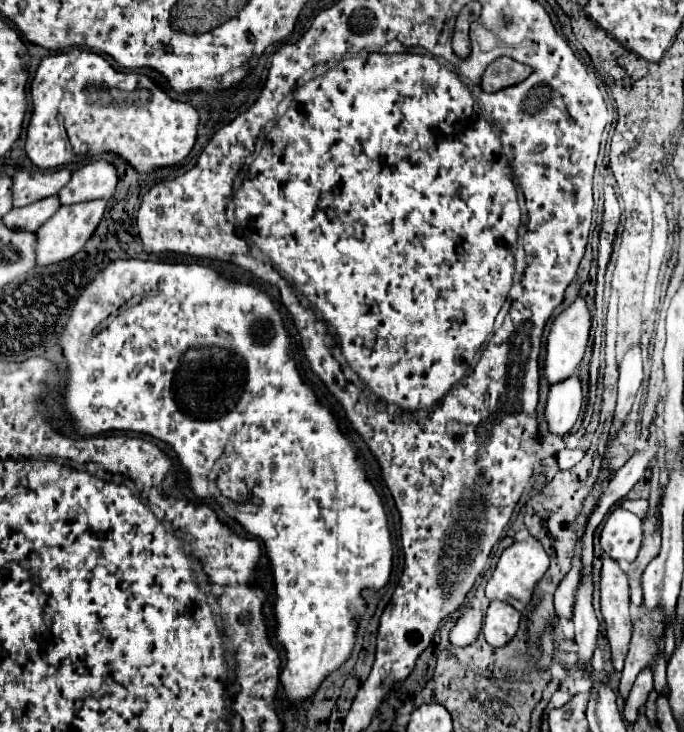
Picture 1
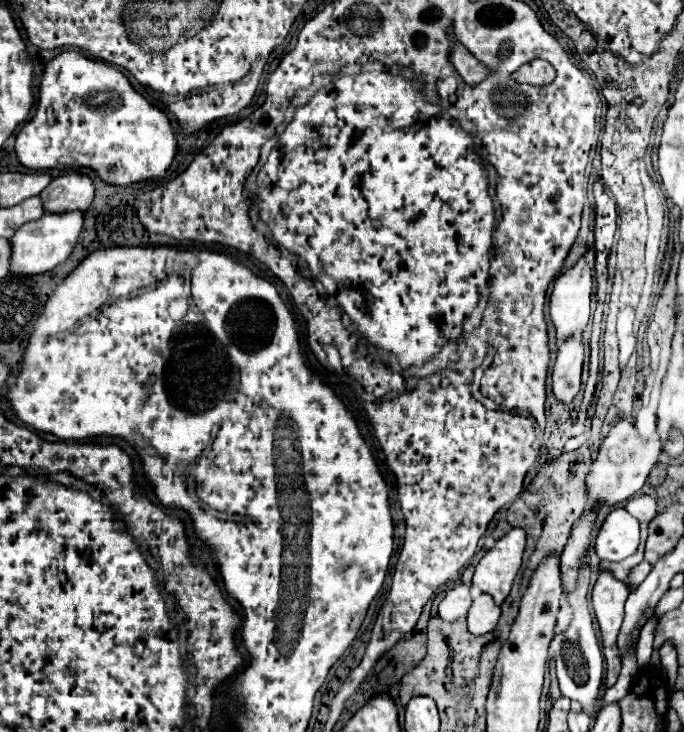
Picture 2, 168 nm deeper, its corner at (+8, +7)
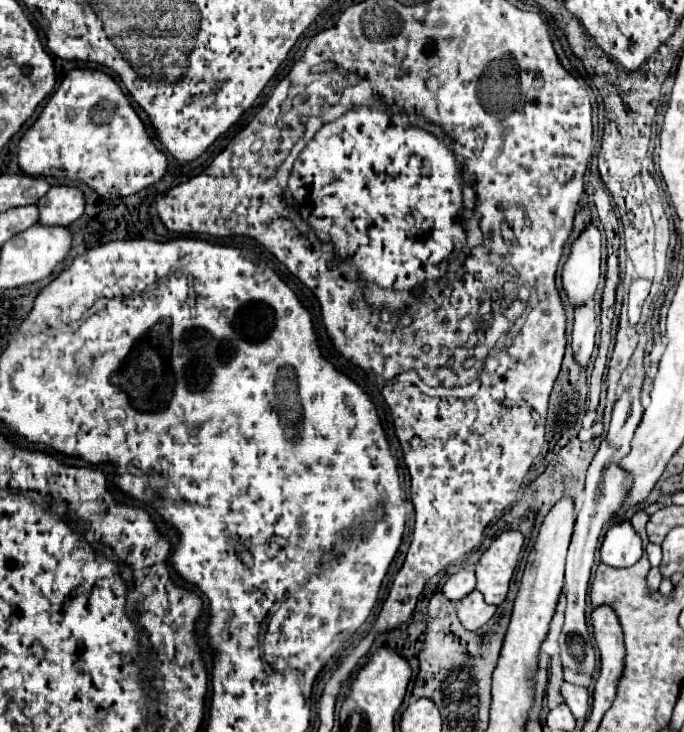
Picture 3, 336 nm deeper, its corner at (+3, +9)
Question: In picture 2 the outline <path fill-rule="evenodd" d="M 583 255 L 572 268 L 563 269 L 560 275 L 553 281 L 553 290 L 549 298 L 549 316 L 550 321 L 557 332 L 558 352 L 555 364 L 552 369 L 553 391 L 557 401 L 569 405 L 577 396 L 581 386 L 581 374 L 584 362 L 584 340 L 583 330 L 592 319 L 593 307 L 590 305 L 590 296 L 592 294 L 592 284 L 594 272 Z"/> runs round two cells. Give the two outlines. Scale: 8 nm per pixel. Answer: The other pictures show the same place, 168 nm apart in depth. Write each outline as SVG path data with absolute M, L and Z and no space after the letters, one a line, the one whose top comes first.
M585 255L581 256L572 268L563 269L553 281L554 288L549 298L549 316L557 332L558 345L563 340L570 339L570 336L582 334L592 319L593 307L590 305L590 296L593 291L594 272L586 258Z
M582 334L570 336L558 345L555 364L552 369L553 391L557 401L569 405L577 396L581 386L584 362L584 340Z

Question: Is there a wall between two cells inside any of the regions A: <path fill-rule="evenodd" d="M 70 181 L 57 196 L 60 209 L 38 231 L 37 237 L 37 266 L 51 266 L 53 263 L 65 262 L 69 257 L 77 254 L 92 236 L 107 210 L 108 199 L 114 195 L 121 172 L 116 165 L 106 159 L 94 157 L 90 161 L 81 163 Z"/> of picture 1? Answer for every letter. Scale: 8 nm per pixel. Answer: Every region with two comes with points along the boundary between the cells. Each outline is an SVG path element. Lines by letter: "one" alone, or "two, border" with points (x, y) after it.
A: two, border (106, 200), (95, 198), (68, 205), (61, 204)

